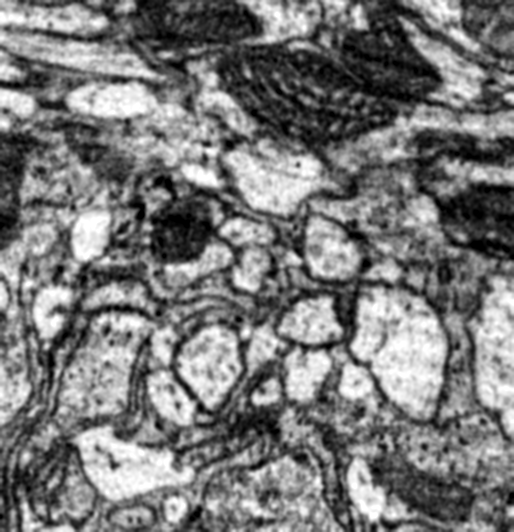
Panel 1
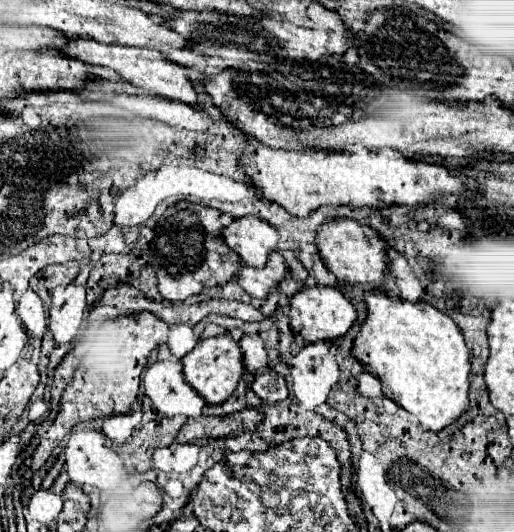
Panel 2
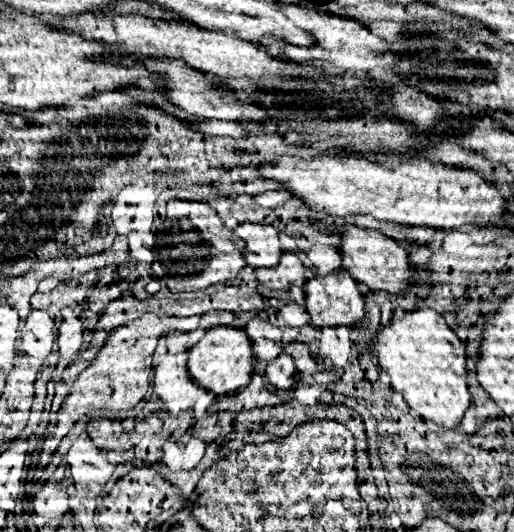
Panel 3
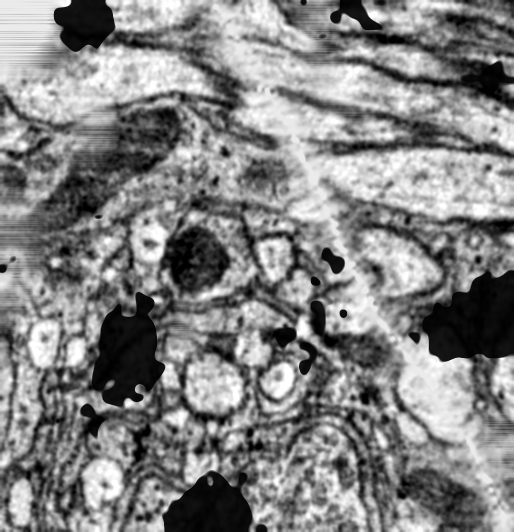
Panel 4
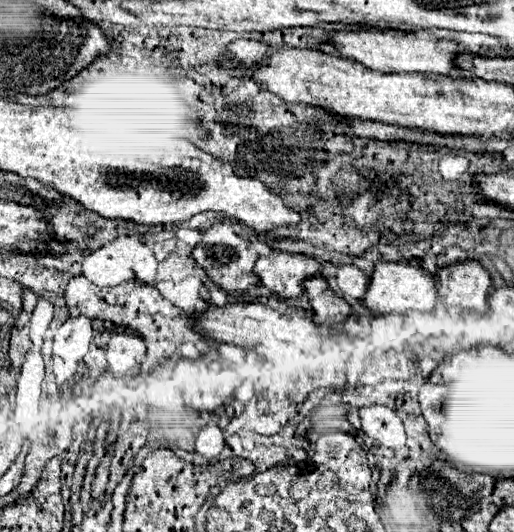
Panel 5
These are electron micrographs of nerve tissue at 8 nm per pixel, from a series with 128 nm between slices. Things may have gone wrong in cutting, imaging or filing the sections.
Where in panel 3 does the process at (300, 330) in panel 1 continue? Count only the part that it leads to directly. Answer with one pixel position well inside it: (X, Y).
(333, 301)

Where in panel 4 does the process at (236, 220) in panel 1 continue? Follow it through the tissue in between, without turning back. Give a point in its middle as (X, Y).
(276, 254)

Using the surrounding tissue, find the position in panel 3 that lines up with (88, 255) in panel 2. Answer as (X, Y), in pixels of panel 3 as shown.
(89, 263)

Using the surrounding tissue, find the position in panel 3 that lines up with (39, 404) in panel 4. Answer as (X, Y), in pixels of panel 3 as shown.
(35, 396)

